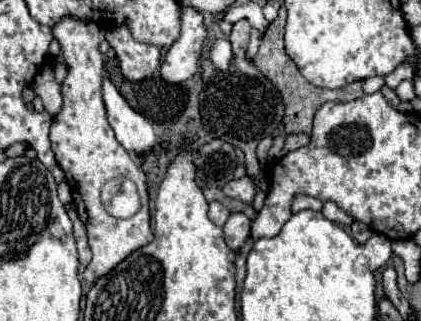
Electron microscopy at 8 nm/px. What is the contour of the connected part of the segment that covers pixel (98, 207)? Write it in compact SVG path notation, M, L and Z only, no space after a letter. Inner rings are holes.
M63 18L53 28L53 34L61 44L63 60L69 64L69 74L63 82L63 108L53 118L49 140L51 140L53 154L65 172L65 180L71 186L73 200L87 228L89 246L93 252L93 258L83 272L83 280L95 282L97 278L113 270L119 262L123 262L131 252L151 242L153 232L151 232L151 222L149 222L151 218L149 218L149 204L147 204L147 184L145 184L145 174L131 160L129 152L117 142L115 132L107 122L105 104L101 98L105 60L103 60L103 54L97 50L99 44L105 40L105 30L91 20ZM113 176L125 176L133 180L139 188L141 210L129 220L113 218L111 214L107 214L107 210L103 208L99 200L101 186Z

